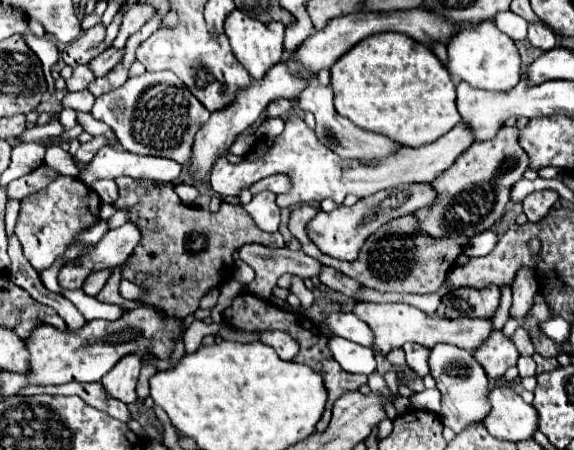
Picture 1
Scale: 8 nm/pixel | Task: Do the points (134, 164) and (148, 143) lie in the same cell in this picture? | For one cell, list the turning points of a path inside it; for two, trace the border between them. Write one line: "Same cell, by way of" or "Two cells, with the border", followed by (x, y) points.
Two cells, with the border (121, 148), (130, 151), (130, 153), (165, 157), (166, 159), (177, 161), (183, 166)

